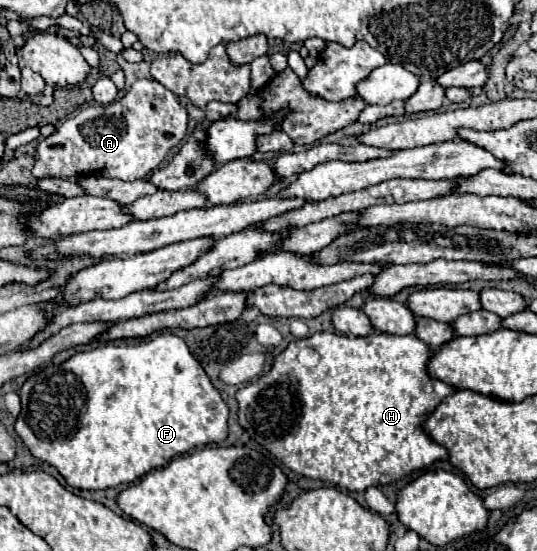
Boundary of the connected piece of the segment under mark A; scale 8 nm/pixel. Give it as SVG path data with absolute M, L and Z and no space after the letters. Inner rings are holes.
M137 79L123 99L109 105L87 105L75 117L67 119L57 133L37 145L33 177L83 177L103 175L123 181L147 177L165 155L187 133L189 115L175 93L151 79Z

